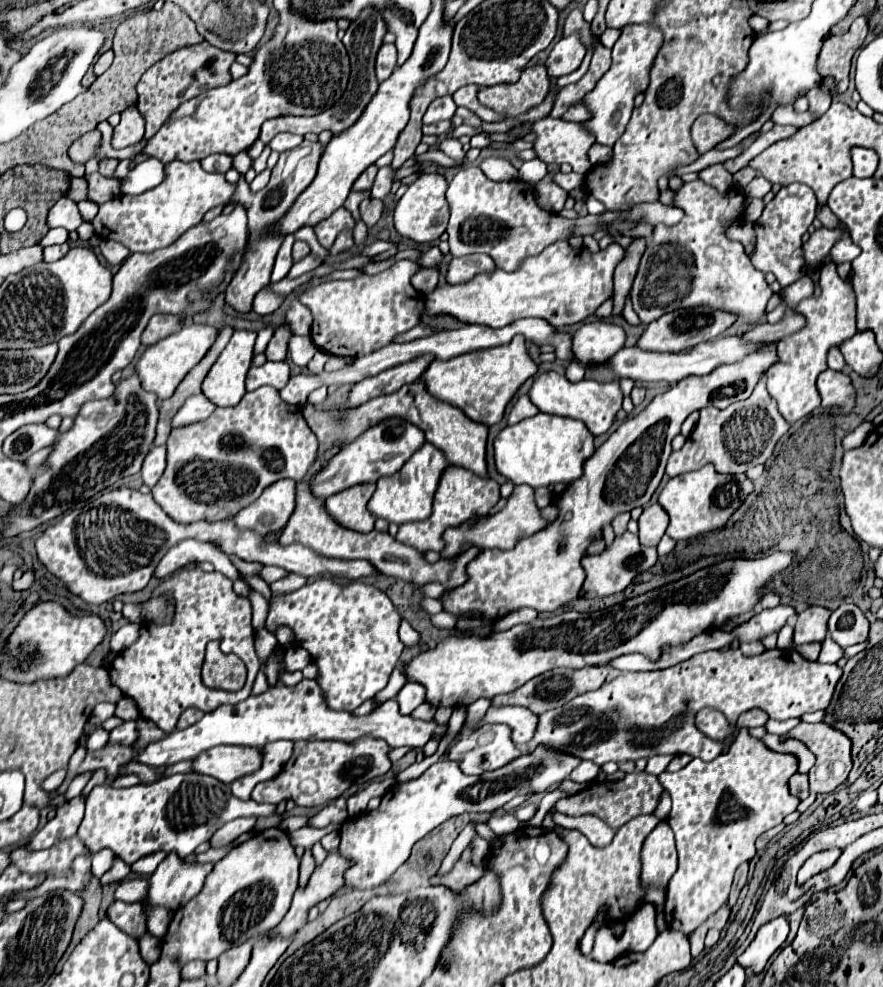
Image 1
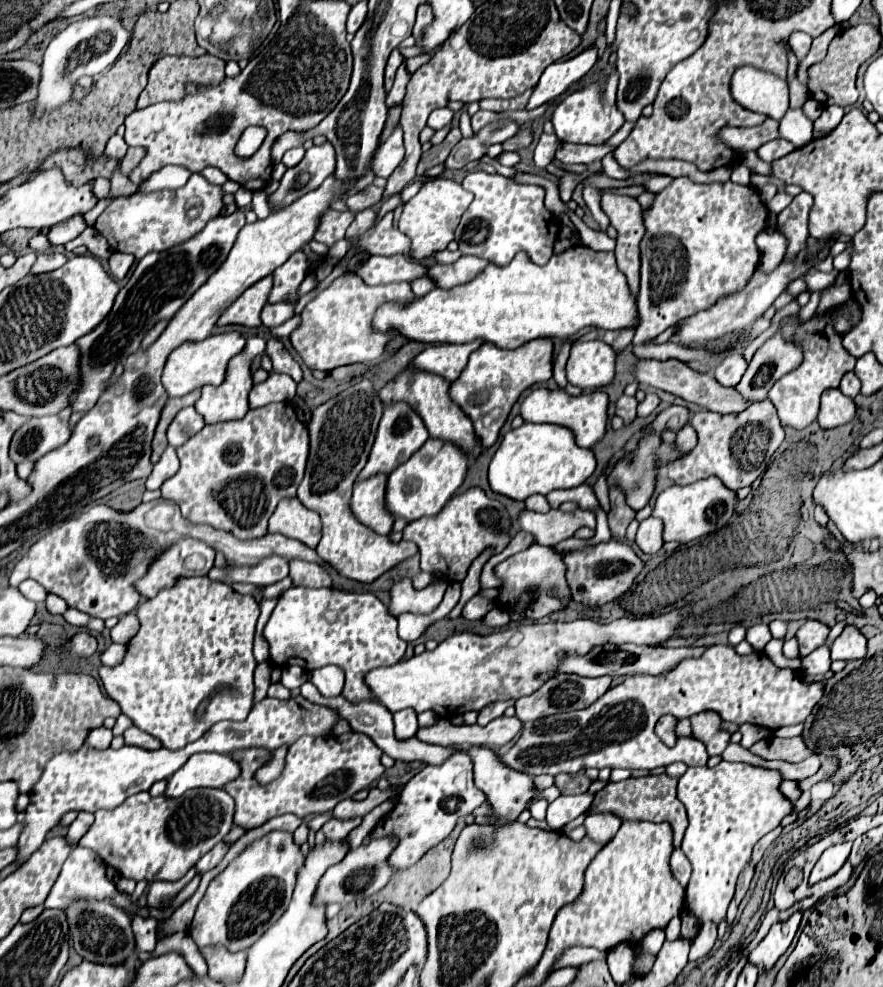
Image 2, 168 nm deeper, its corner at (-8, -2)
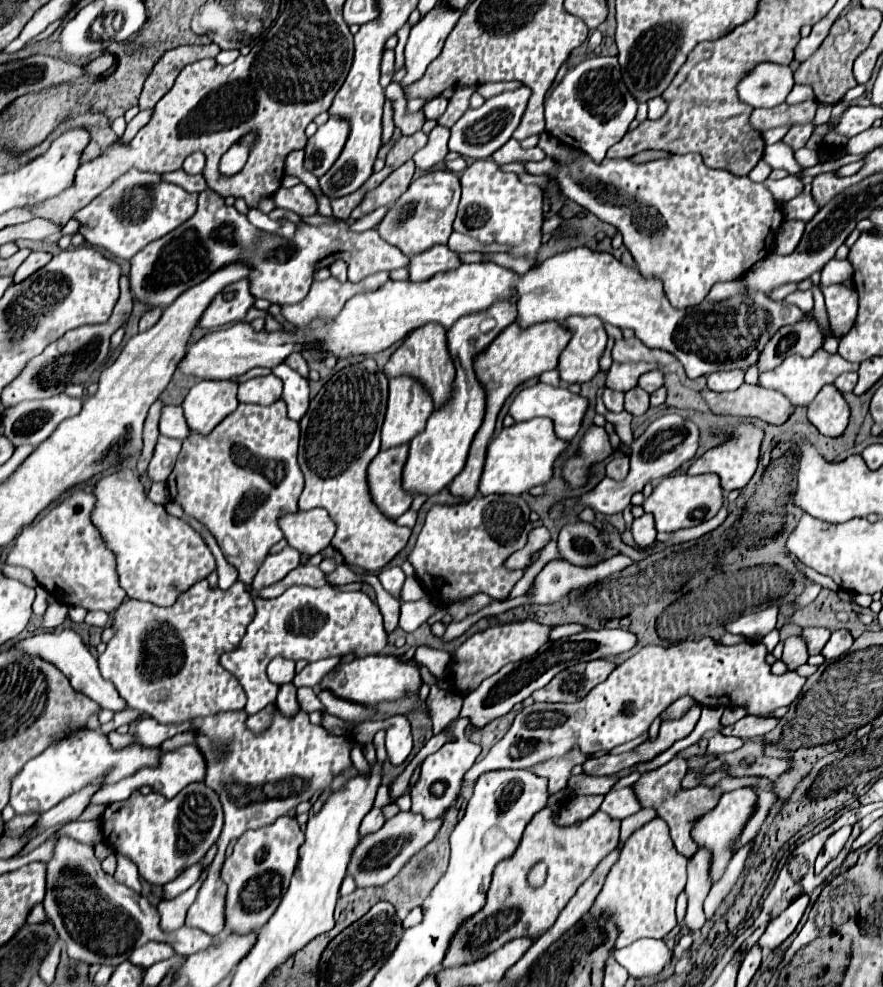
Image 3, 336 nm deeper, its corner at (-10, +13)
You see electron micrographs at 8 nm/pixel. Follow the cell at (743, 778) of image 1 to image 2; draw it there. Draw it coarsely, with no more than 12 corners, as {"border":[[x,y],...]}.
{"border":[[687,768],[687,904],[725,918],[753,846],[791,812],[779,772]]}

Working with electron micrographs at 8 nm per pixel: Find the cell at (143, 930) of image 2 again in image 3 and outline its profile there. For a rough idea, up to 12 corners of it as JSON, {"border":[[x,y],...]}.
{"border":[[151,941],[133,949],[128,960],[140,967],[140,959],[155,964],[173,957],[173,947]]}

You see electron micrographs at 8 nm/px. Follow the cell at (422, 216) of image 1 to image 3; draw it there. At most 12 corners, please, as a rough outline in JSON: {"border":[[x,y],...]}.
{"border":[[429,171],[379,223],[413,257],[447,243],[461,183]]}

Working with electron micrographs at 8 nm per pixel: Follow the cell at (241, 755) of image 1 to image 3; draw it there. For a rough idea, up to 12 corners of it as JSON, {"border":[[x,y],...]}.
{"border":[[193,745],[165,753],[157,769],[141,769],[99,789],[91,803],[123,801],[151,785],[175,797],[205,779],[205,755]]}

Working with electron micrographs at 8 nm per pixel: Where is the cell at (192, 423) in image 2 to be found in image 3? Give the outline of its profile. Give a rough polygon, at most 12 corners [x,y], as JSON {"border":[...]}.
{"border":[[181,405],[163,407],[159,431],[185,439],[189,425]]}

